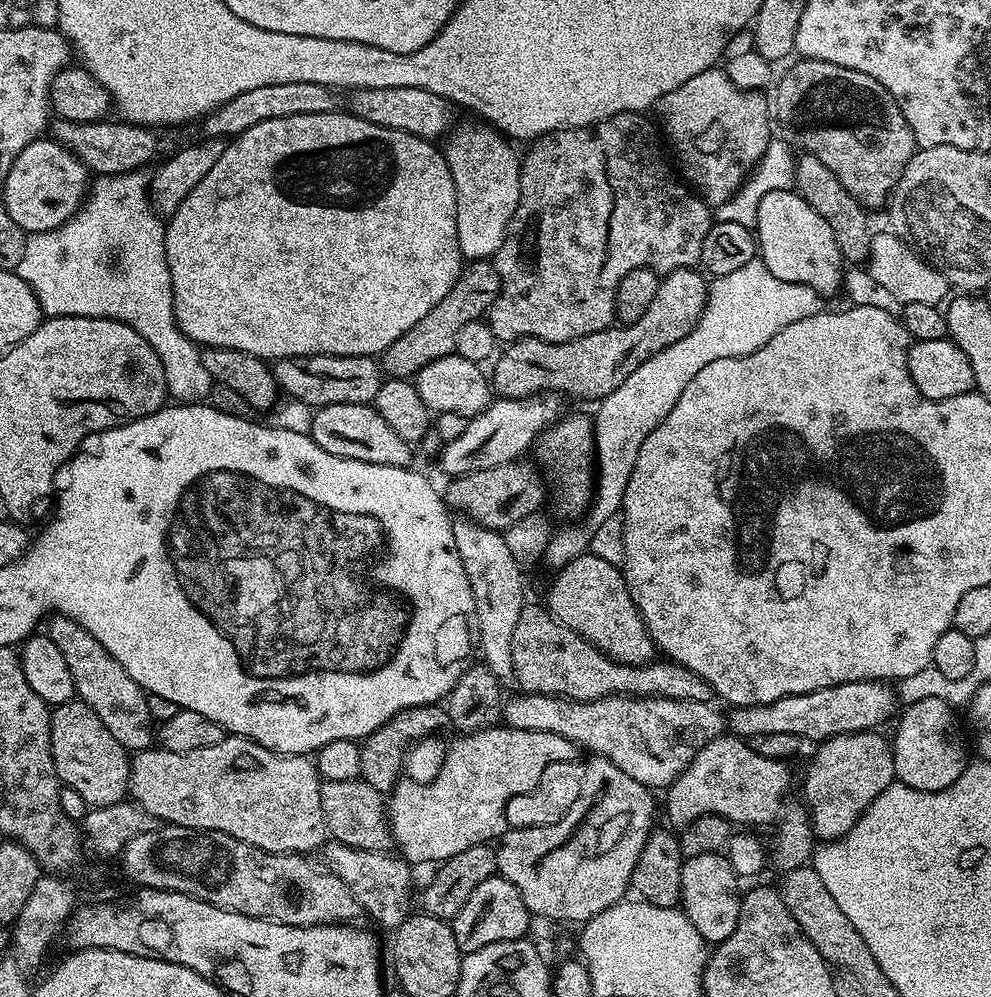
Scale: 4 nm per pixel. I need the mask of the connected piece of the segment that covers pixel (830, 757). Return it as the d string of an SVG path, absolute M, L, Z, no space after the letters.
M876 730L838 734L815 745L816 753L813 754L812 761L808 764L808 773L804 776L803 803L817 841L827 842L845 836L858 822L858 818L862 818L870 802L874 802L874 798L878 798L878 794L882 794L882 790L886 790L896 780L891 743L887 739L883 740L880 734Z

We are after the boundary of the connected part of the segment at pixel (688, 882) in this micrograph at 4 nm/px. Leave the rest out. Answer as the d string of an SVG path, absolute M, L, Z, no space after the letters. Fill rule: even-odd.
M720 852L689 856L680 867L682 884L680 886L680 904L688 920L702 934L709 945L720 944L730 934L734 934L734 926L738 926L740 917L741 889L736 889L738 877L730 866L727 855Z

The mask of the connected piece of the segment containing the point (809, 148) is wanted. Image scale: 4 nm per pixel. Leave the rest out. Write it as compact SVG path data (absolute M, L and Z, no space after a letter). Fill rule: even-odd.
M803 58L797 61L774 84L774 124L775 127L776 124L780 127L779 135L793 149L801 148L801 153L818 158L818 162L828 167L836 175L838 182L842 182L842 186L846 186L850 195L864 205L865 209L883 209L896 188L898 178L902 178L902 170L906 170L910 158L918 150L916 135L910 130L898 102L894 102L890 90L886 90L882 82L874 82L870 74L846 70L846 66L838 66L834 62Z

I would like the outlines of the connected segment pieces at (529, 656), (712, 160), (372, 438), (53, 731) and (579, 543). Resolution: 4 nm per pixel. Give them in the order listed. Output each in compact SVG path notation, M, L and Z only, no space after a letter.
M525 603L513 634L513 674L525 693L562 694L565 700L597 700L603 696L660 696L703 704L715 699L709 683L688 667L666 658L651 664L620 664L599 652L565 624L552 617L543 603Z
M708 68L708 76L694 74L690 82L670 90L654 108L664 119L663 135L667 147L669 144L676 151L683 179L709 206L722 204L739 191L770 141L770 104L764 101L765 93L740 89L726 73L716 76L719 69Z
M331 404L315 409L311 415L310 435L315 444L326 450L326 454L395 468L406 468L413 463L413 445L398 438L396 431L387 425L372 404Z
M79 698L55 705L51 713L50 746L54 758L54 770L58 774L61 785L70 790L78 790L78 794L82 794L82 798L86 798L86 802L92 808L121 803L129 795L128 779L132 762L128 749L122 747L118 738L114 738L114 734L110 734L106 726L102 726L102 718L98 718L98 714L94 714L94 710L90 710L90 706L86 706Z
M759 258L746 262L746 266L731 274L715 277L694 330L674 342L674 346L666 346L666 350L646 358L646 362L642 362L642 366L638 366L638 370L634 370L618 390L599 401L597 408L600 409L594 412L596 454L592 499L583 513L581 524L562 525L549 538L548 545L543 545L543 566L559 570L574 562L574 558L585 555L598 526L623 509L626 486L630 482L630 474L634 474L634 462L638 462L642 442L660 425L662 418L674 410L674 402L678 402L682 390L686 390L690 378L694 378L702 366L718 358L750 354L770 342L770 338L790 326L790 322L802 322L802 318L810 318L825 308L825 297L819 292L810 286L774 278Z

